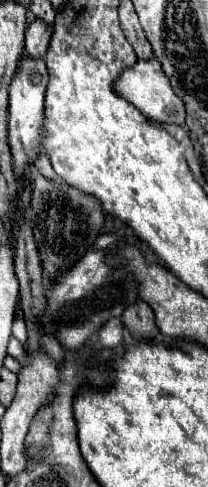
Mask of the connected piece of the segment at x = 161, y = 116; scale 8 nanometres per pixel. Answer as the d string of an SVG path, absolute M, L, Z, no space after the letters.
M155 58L149 60L137 60L131 68L125 68L119 76L119 80L113 84L115 92L129 100L133 106L137 106L149 120L155 122L173 122L173 124L183 124L185 122L185 106L183 100L175 94L171 88L167 76L161 70L161 64Z

